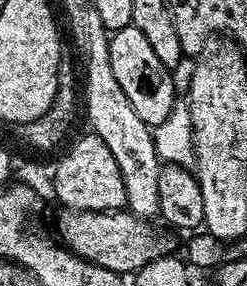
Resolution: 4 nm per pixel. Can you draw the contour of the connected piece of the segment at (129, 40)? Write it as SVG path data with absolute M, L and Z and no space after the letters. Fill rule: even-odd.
M135 24L125 26L121 30L110 33L109 36L109 62L113 66L113 78L121 86L125 98L129 98L129 106L137 113L141 122L152 126L161 123L176 107L175 80L172 69L167 68L149 47L145 34L137 30Z

